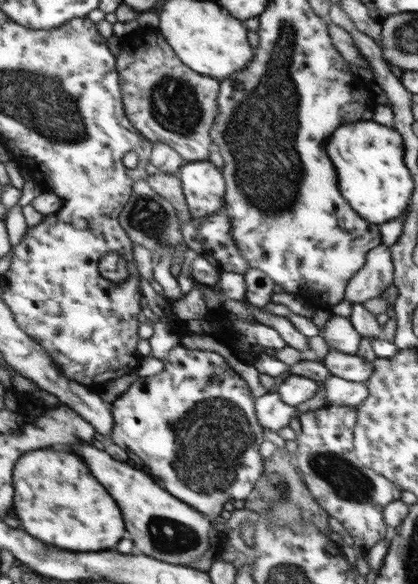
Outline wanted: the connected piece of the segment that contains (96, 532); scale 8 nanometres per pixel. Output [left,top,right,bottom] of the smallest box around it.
[16,448,126,552]

